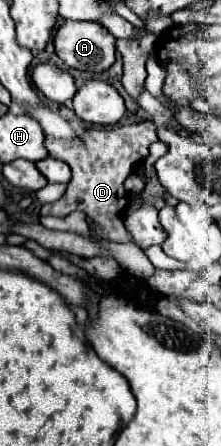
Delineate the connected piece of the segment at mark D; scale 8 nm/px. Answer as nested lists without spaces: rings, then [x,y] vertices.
[[[135,122],[135,124],[119,124],[111,126],[111,130],[103,128],[89,128],[85,136],[73,138],[73,140],[57,140],[47,136],[45,146],[49,154],[57,154],[59,160],[67,162],[73,176],[67,192],[51,204],[43,204],[41,214],[43,216],[67,216],[75,210],[83,210],[97,226],[99,230],[93,230],[91,234],[95,238],[111,240],[111,242],[129,242],[129,230],[123,224],[125,208],[127,208],[127,192],[123,188],[123,182],[129,174],[133,174],[135,164],[145,160],[149,156],[149,146],[157,142],[155,124],[153,122]]]

